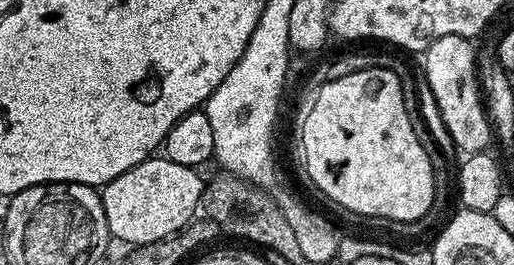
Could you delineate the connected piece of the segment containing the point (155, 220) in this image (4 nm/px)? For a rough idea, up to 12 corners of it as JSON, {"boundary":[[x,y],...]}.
{"boundary":[[151,158],[101,185],[111,237],[177,236],[203,203],[197,168]]}

